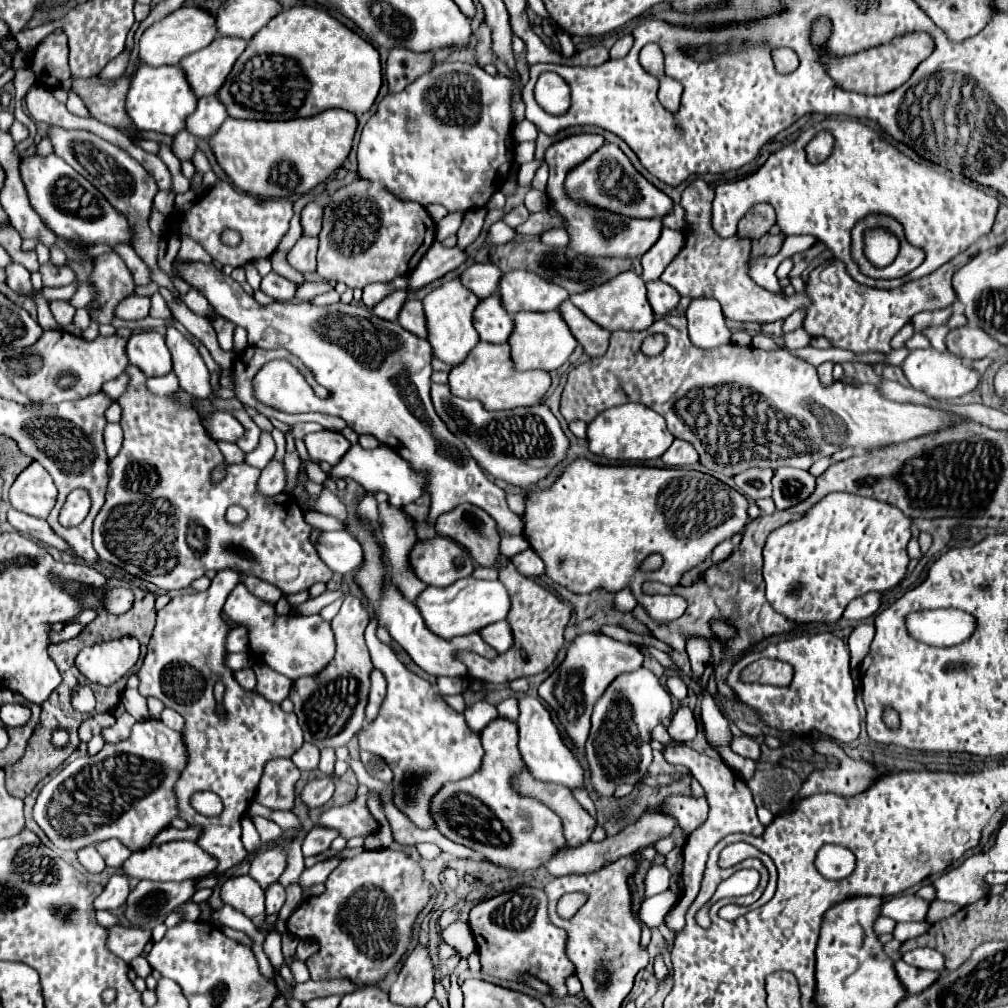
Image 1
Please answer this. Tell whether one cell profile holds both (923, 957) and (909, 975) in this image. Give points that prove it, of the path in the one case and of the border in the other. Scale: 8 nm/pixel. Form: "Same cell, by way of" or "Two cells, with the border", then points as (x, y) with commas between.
Two cells, with the border (902, 959), (907, 964), (911, 964), (911, 966), (916, 966), (925, 970), (943, 971), (945, 969)

